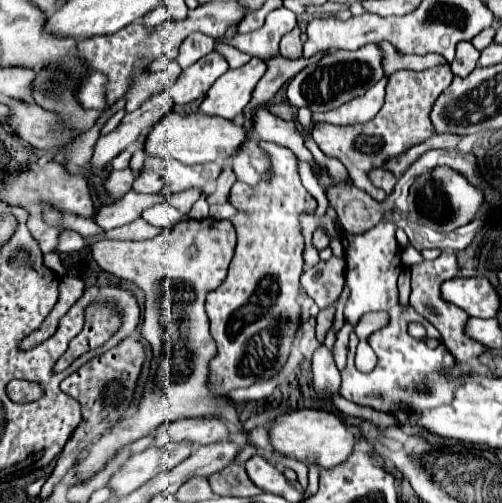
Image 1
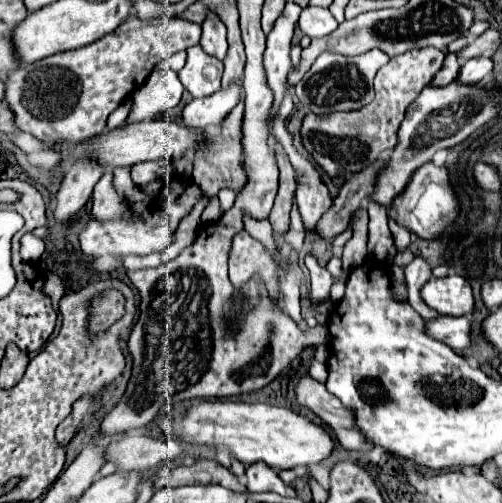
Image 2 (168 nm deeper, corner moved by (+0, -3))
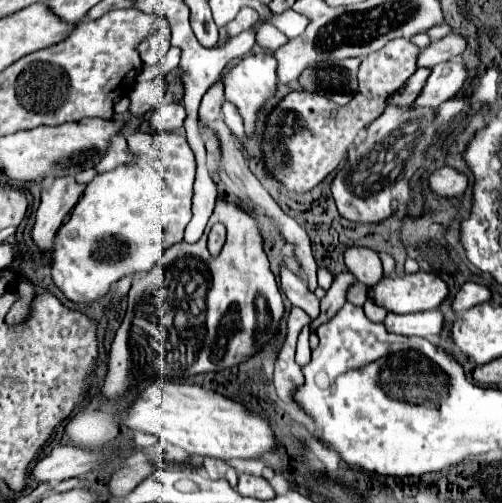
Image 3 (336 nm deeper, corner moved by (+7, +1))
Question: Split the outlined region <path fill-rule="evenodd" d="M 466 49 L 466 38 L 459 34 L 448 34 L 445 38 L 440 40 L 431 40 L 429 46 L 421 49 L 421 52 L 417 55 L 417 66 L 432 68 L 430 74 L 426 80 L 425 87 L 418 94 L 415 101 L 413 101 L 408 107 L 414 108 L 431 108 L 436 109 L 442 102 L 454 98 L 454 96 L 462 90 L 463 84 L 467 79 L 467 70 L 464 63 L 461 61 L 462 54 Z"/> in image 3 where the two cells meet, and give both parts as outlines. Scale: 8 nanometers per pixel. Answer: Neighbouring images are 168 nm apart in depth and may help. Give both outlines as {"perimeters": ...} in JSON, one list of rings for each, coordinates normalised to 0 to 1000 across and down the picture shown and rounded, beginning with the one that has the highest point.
{"perimeters":[[[[892,68],[876,80],[859,80],[855,91],[839,97],[831,109],[831,131],[863,135],[869,127],[918,117],[928,97],[928,76],[914,68]]],[[[918,117],[886,121],[863,131],[847,173],[813,213],[869,217],[880,203],[904,195],[920,179],[930,139]]]]}

